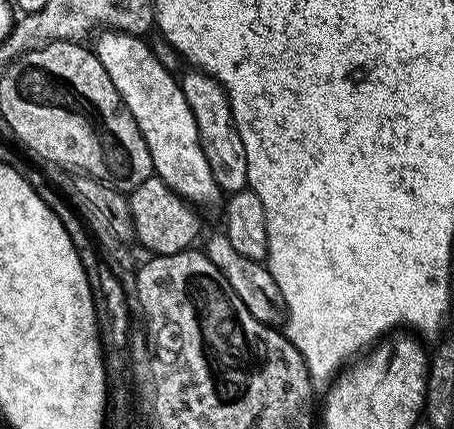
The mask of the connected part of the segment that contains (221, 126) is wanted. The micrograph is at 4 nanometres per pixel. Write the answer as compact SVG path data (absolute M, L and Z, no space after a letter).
M187 71L191 72L181 76L181 83L185 102L189 102L189 110L193 110L193 118L197 122L199 145L205 154L205 162L209 162L209 170L213 170L213 178L217 178L220 193L242 192L247 188L249 166L245 162L245 146L241 146L241 134L235 125L227 92L223 84L208 72Z

